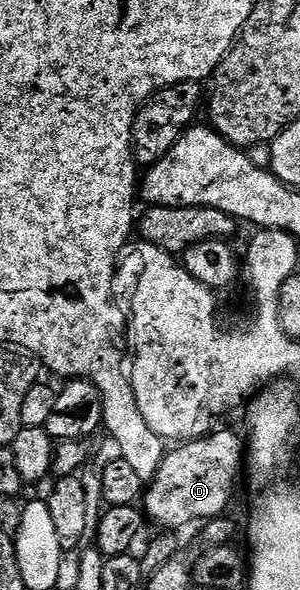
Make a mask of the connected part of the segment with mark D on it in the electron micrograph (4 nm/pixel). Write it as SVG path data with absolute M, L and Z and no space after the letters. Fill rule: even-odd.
M214 430L204 439L191 439L166 450L159 473L144 488L143 511L161 529L177 529L188 523L200 524L224 516L237 483L237 470L243 467L247 447L233 431Z

